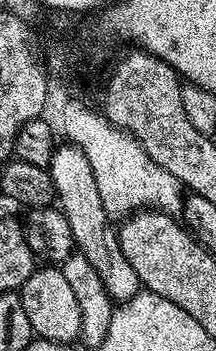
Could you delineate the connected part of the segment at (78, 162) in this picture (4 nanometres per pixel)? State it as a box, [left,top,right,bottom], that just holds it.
[49,141,141,305]

